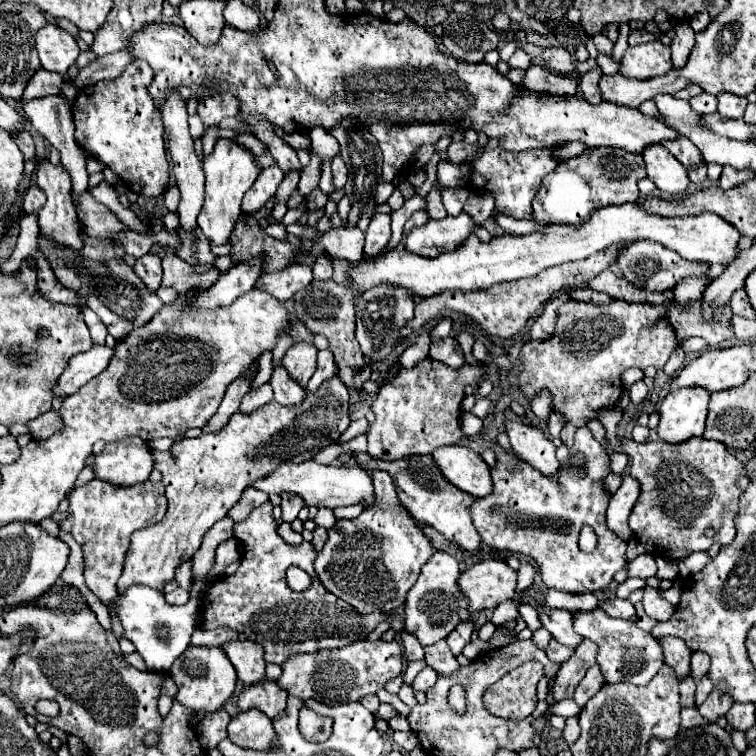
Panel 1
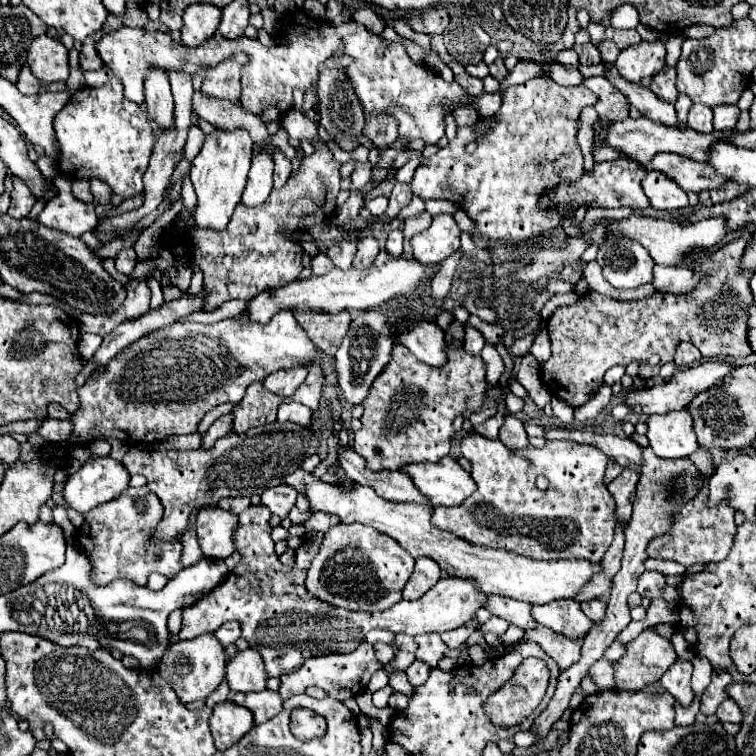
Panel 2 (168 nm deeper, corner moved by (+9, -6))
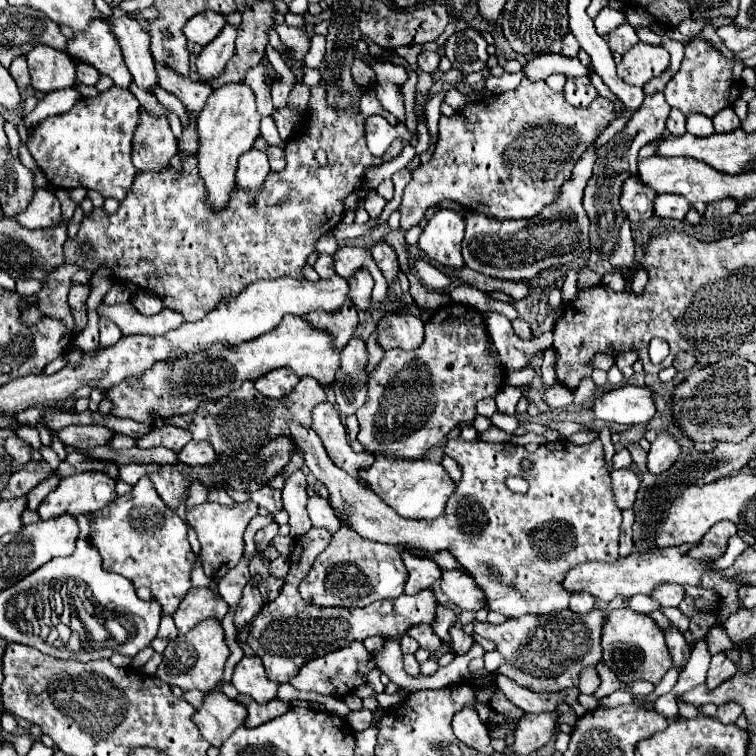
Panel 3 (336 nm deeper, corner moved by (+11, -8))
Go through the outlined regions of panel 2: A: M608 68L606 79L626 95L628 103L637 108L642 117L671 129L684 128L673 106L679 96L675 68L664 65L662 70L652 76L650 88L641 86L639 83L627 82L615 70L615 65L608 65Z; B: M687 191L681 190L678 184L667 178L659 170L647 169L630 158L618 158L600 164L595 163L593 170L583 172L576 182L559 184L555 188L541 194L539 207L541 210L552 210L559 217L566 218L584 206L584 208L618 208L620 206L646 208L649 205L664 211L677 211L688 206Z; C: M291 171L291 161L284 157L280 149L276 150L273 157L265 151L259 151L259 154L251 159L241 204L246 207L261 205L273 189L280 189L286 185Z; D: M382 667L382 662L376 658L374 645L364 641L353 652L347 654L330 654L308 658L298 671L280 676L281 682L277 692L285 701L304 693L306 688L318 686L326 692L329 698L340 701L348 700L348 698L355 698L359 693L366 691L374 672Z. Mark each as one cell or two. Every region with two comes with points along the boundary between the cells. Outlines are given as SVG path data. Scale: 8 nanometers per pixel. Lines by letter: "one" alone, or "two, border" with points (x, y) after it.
A: two, border (649, 89), (661, 98), (672, 105)
B: two, border (647, 169), (640, 184), (650, 204)
C: two, border (273, 157), (272, 173), (273, 188)
D: one

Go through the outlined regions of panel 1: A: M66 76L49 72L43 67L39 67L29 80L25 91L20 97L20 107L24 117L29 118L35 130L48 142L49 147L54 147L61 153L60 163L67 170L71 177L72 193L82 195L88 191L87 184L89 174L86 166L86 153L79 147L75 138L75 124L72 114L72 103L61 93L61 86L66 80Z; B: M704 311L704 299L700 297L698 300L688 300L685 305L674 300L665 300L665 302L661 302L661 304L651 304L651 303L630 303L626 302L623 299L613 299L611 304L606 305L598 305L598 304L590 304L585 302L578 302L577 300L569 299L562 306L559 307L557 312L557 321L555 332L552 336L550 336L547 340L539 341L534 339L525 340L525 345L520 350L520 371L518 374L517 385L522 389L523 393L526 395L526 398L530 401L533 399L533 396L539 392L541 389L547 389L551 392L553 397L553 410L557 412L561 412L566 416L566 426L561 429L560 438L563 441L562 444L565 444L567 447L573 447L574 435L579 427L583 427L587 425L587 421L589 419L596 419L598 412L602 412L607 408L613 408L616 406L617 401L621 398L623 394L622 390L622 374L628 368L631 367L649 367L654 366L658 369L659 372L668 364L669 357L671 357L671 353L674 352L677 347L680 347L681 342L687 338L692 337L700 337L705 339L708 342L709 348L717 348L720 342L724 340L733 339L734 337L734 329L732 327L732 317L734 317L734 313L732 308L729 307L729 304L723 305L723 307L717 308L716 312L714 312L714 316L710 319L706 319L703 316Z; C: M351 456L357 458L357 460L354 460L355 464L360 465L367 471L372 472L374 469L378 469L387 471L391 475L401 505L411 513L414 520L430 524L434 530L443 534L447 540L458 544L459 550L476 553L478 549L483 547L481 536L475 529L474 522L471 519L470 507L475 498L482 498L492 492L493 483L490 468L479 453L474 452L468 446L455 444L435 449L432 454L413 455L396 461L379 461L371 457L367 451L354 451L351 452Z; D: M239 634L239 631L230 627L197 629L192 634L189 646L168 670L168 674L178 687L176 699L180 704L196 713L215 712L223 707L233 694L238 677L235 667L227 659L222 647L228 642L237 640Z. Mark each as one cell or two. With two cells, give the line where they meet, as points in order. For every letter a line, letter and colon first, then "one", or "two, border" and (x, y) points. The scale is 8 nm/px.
A: two, border (61, 94), (49, 94), (33, 99), (20, 100)
B: one
C: two, border (431, 454), (442, 475), (474, 498)
D: two, border (190, 643), (206, 646), (221, 647)

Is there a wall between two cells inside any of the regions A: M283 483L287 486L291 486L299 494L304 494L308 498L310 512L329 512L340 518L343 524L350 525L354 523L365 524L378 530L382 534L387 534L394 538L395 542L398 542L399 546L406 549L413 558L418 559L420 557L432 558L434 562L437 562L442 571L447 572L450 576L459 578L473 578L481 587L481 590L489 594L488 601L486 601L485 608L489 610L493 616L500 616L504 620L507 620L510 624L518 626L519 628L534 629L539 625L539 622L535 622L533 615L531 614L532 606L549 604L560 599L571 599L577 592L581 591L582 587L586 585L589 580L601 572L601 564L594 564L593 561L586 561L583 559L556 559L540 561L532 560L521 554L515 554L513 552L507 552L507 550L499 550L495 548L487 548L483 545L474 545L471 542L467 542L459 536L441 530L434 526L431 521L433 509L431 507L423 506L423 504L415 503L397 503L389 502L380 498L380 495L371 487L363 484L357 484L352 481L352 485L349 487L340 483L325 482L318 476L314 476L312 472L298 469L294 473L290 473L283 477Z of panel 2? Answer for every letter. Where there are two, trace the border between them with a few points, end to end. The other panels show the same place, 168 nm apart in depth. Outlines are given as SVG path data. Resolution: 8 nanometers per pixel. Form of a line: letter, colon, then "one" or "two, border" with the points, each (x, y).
A: two, border (489, 595), (496, 594), (514, 597), (527, 601), (532, 605)

